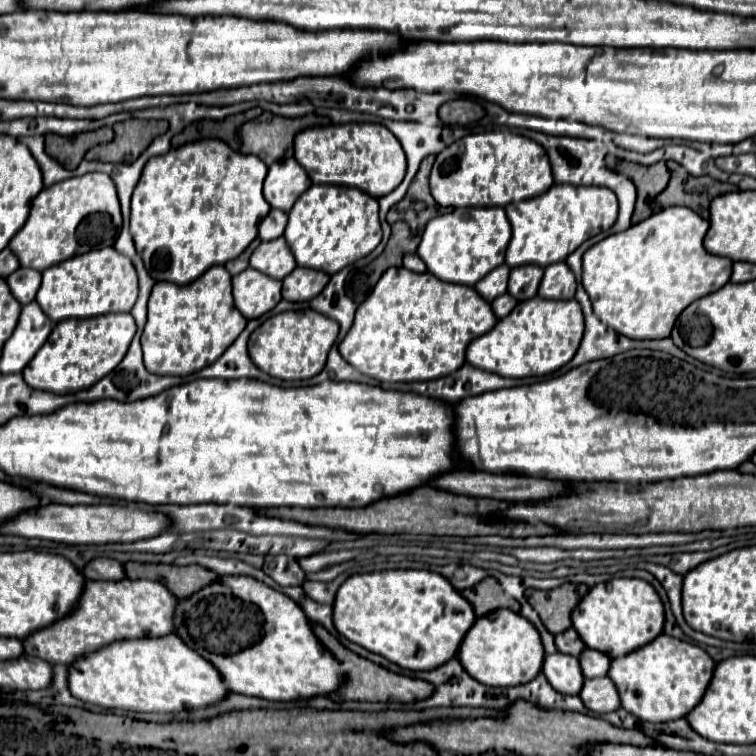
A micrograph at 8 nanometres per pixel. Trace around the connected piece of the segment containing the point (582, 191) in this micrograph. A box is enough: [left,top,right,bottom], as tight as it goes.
[505,184,617,268]

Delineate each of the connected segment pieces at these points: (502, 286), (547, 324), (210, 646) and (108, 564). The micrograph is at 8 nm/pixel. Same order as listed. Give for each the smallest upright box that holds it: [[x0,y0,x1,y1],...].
[[475,264,509,302],[467,296,583,378],[173,576,343,702],[81,558,125,580]]

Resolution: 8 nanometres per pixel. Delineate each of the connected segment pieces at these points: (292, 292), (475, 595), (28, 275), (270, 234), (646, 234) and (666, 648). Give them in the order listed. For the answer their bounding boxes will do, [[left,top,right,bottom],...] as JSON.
[[283,268,329,302],[461,576,519,618],[7,268,41,306],[259,210,287,240],[583,206,733,340],[607,634,715,722]]

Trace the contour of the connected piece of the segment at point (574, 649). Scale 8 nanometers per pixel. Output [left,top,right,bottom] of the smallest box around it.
[555,628,583,656]

